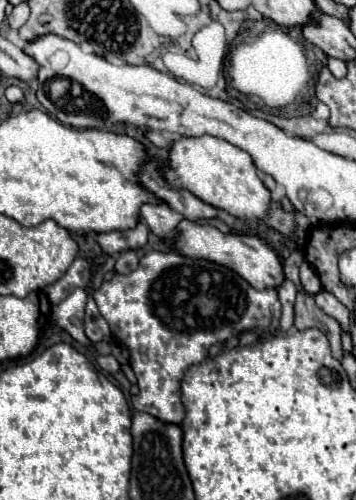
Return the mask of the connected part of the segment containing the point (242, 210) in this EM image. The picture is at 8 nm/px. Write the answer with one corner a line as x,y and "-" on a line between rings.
203,134
197,138
195,136
181,138
171,144
165,168
161,168
159,172
161,172
163,180
173,188
185,188
199,200
203,200
215,208
227,210
231,216
261,218
271,228
293,238
295,214
283,212
281,208
277,208
277,210
269,208
271,194
265,188
265,184
261,182
261,178
257,176
251,156
245,150
229,144
227,140
215,138
209,134

